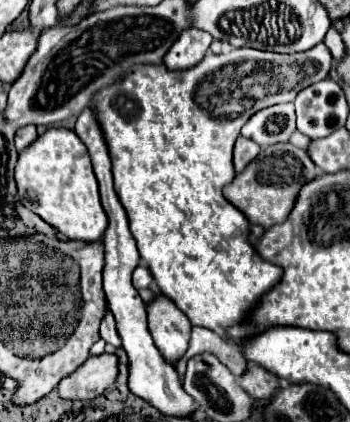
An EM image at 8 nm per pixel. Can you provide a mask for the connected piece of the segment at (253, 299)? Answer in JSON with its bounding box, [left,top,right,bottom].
[90,43,332,339]

